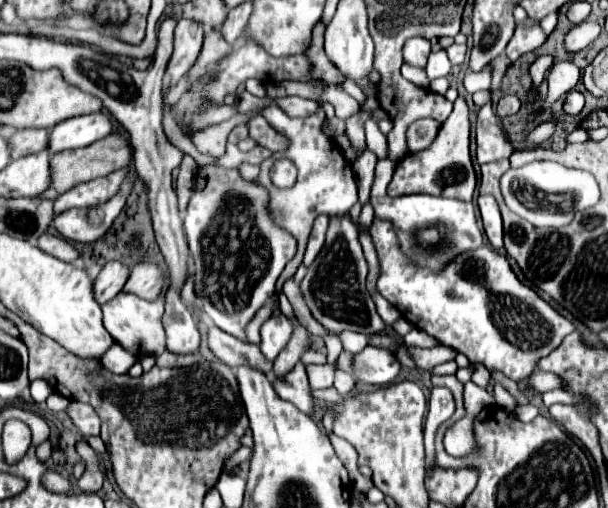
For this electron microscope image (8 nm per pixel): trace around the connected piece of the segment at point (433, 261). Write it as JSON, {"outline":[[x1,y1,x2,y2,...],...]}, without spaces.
{"outline":[[389,159,378,161,370,201,374,205,376,217,390,217,390,221,394,221,394,231,398,233,402,251,412,261,416,261,418,265,442,269,444,261,450,261,450,257,456,257,466,249,476,249,478,245,482,245,482,231,478,229,472,203,460,199,448,199,442,195,434,197,434,195,412,194,390,197,387,187,394,169,395,164]]}

